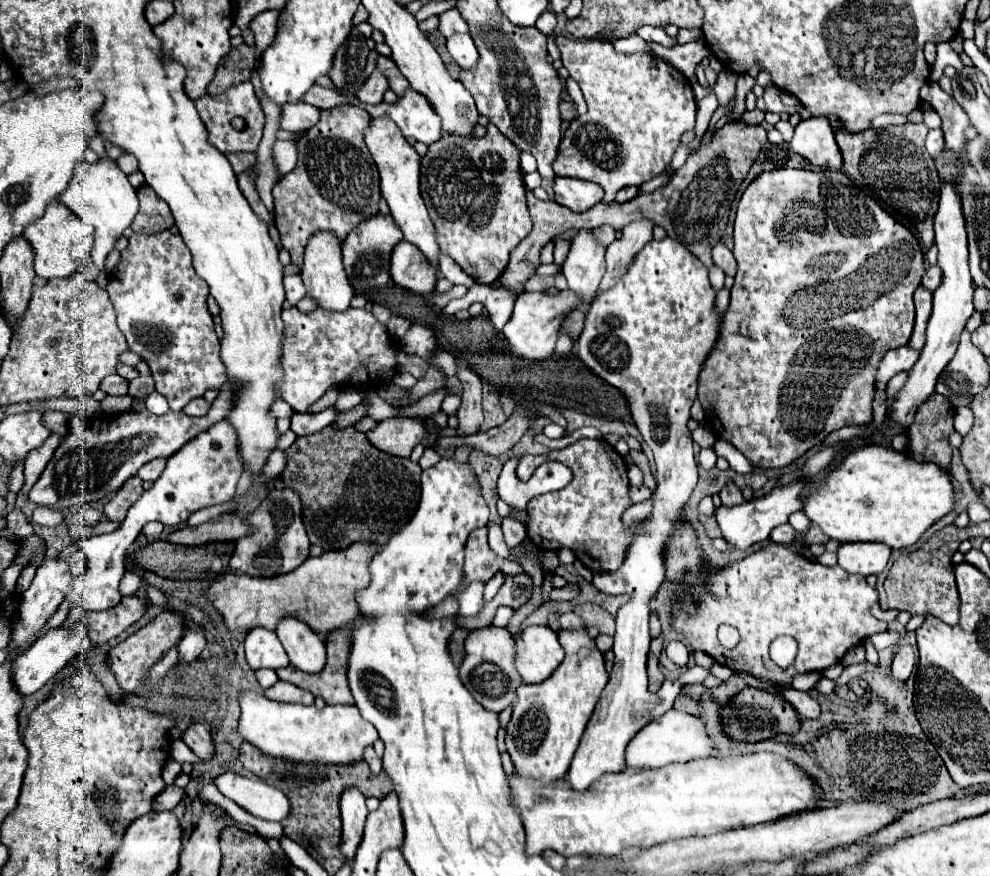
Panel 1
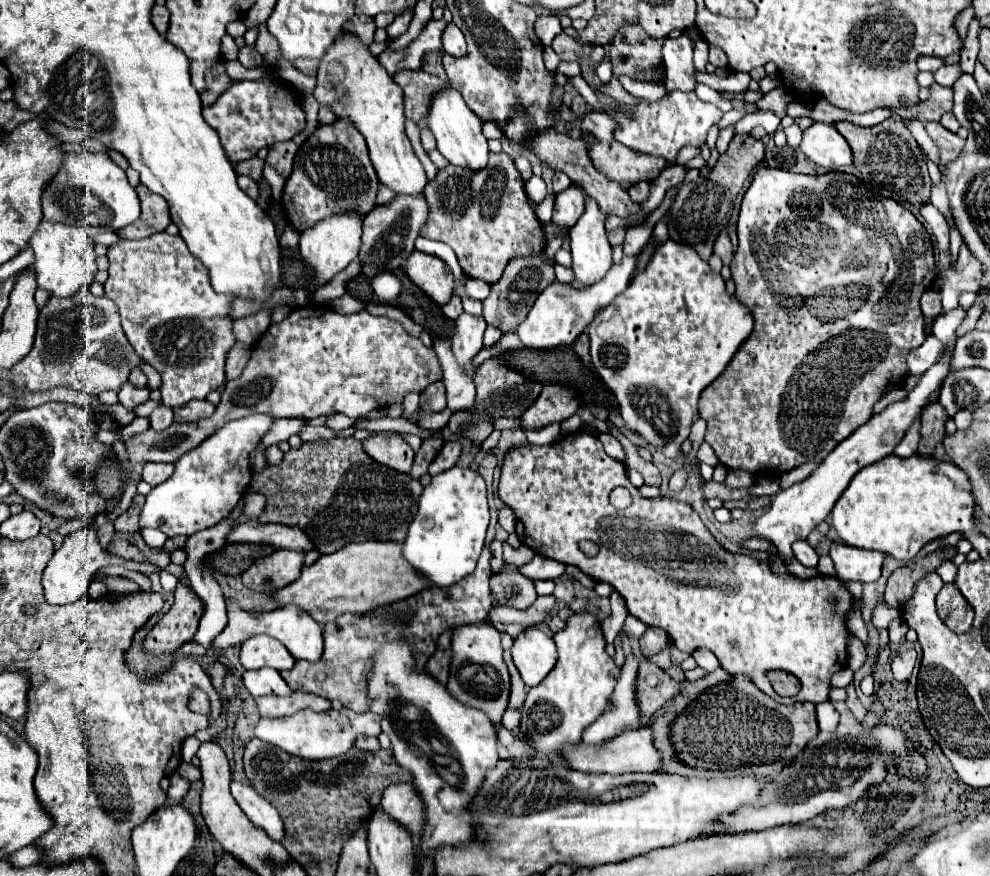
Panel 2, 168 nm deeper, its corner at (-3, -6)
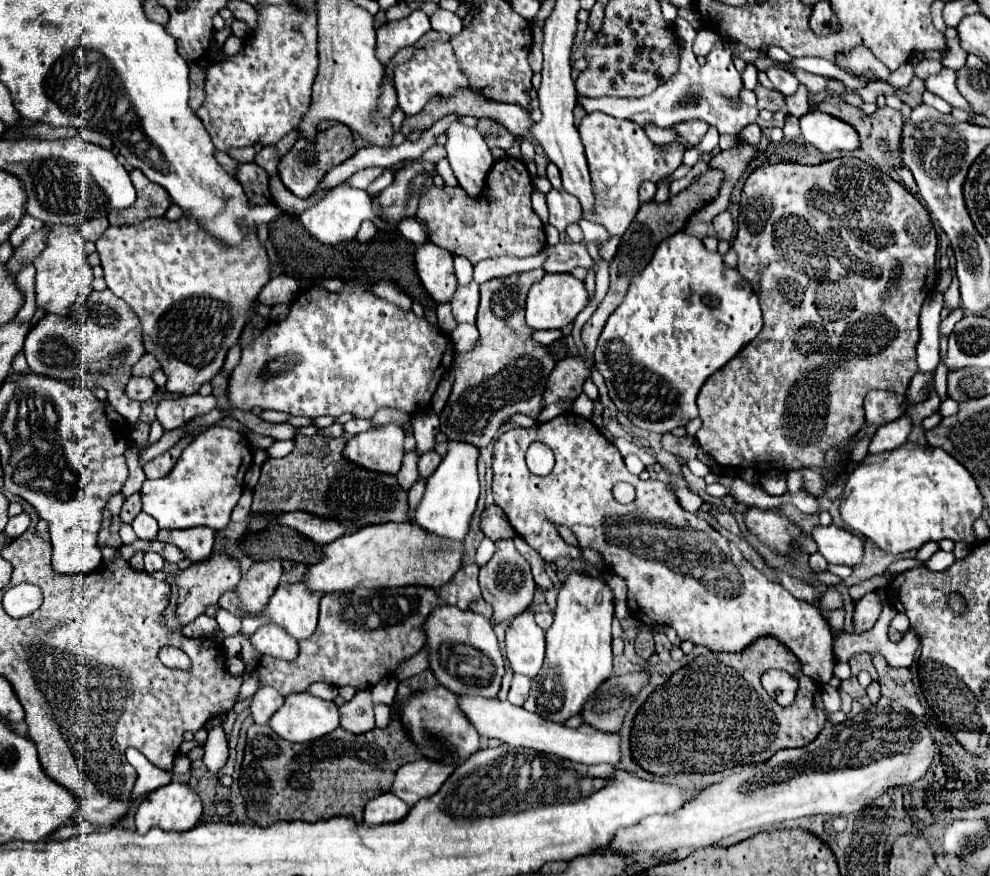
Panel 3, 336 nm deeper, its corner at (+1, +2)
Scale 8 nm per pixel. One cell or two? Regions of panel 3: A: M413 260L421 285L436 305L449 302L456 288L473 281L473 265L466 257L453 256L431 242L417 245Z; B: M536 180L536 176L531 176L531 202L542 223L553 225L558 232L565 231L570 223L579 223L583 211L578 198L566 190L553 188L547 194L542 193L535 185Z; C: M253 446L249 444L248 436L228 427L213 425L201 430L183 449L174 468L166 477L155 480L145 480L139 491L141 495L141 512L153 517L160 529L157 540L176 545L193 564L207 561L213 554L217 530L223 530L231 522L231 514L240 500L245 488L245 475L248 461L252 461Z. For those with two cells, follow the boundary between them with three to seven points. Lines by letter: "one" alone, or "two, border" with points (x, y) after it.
A: two, border (453, 256), (454, 276), (458, 286)
B: two, border (545, 194), (548, 212), (547, 223)
C: two, border (160, 530), (162, 528), (179, 529), (198, 525), (212, 526), (216, 530)

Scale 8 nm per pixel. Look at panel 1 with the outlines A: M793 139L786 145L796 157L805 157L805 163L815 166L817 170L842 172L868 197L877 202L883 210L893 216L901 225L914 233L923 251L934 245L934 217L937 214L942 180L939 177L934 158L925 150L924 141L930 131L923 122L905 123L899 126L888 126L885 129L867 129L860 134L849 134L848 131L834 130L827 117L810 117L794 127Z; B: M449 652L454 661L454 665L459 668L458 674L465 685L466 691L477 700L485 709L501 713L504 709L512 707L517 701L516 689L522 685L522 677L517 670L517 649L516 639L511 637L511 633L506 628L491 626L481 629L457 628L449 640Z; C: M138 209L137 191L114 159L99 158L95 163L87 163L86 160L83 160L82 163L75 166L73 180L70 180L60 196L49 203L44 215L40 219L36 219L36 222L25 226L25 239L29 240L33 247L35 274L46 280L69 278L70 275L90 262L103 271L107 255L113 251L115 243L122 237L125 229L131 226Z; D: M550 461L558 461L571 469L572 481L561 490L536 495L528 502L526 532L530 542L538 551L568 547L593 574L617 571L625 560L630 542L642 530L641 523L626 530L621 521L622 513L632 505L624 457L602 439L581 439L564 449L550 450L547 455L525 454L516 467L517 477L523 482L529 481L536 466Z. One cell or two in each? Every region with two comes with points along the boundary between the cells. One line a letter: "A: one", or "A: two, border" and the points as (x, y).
A: two, border (834, 130), (833, 135), (842, 159), (842, 171)
B: two, border (471, 630), (463, 639), (464, 657), (458, 667)
C: two, border (59, 196), (58, 198), (74, 214), (94, 228), (91, 251), (92, 261)
D: one

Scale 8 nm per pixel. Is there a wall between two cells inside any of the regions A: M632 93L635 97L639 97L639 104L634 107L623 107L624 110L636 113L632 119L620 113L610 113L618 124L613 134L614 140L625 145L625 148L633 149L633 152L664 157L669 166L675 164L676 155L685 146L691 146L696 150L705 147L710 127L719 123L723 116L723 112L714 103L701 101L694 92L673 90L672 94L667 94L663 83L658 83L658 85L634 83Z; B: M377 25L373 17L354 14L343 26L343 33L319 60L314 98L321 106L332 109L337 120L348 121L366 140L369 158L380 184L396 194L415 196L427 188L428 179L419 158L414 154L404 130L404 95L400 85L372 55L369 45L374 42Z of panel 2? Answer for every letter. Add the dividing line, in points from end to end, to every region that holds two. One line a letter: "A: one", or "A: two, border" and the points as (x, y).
A: two, border (667, 95), (655, 101), (640, 100)
B: two, border (343, 32), (351, 32), (368, 46)

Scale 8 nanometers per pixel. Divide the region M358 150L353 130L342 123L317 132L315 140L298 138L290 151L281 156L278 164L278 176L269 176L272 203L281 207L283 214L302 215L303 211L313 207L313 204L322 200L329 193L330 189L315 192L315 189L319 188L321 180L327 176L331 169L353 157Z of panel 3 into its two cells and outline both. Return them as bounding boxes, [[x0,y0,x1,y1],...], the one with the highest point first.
[[278,123,359,199],[269,176,330,216]]

